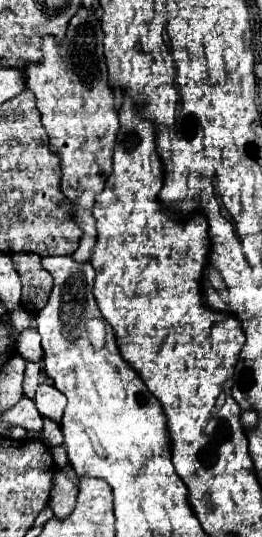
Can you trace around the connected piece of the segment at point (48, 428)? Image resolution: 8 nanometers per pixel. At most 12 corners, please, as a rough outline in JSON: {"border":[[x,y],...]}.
{"border":[[44,419],[43,432],[51,448],[64,441],[60,426]]}

